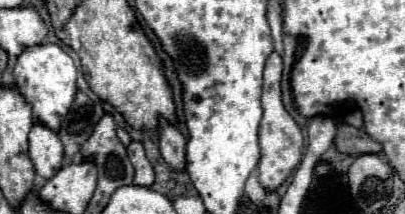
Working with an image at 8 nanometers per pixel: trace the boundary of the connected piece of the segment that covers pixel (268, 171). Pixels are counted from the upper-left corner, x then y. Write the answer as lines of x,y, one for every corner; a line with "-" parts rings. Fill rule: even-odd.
271,54
265,64
265,78
263,78
263,120
259,126
259,148
261,148
261,160
259,160
259,184
265,190
277,190
287,176
297,168
301,154
303,154
303,134
297,126
297,122
291,118
291,114
285,110
281,100
281,70
283,60
279,54

